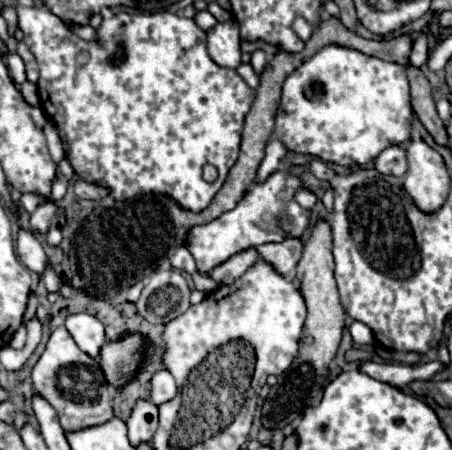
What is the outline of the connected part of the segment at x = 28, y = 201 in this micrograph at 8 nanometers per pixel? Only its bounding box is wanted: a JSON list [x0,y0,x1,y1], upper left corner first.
[20,192,46,214]

